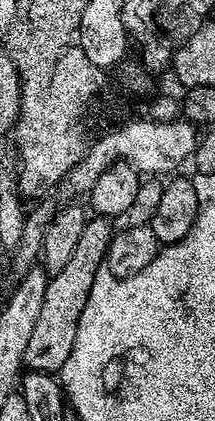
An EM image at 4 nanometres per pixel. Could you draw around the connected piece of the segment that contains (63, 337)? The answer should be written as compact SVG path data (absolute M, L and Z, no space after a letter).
M99 215L86 219L83 234L75 245L75 251L71 253L67 266L49 276L47 294L43 294L43 306L39 310L39 318L35 322L25 351L24 367L28 371L57 374L67 362L67 358L71 358L71 346L75 346L75 330L79 326L79 314L83 314L83 306L87 306L95 274L106 263L109 244L114 233L114 225L108 219Z

